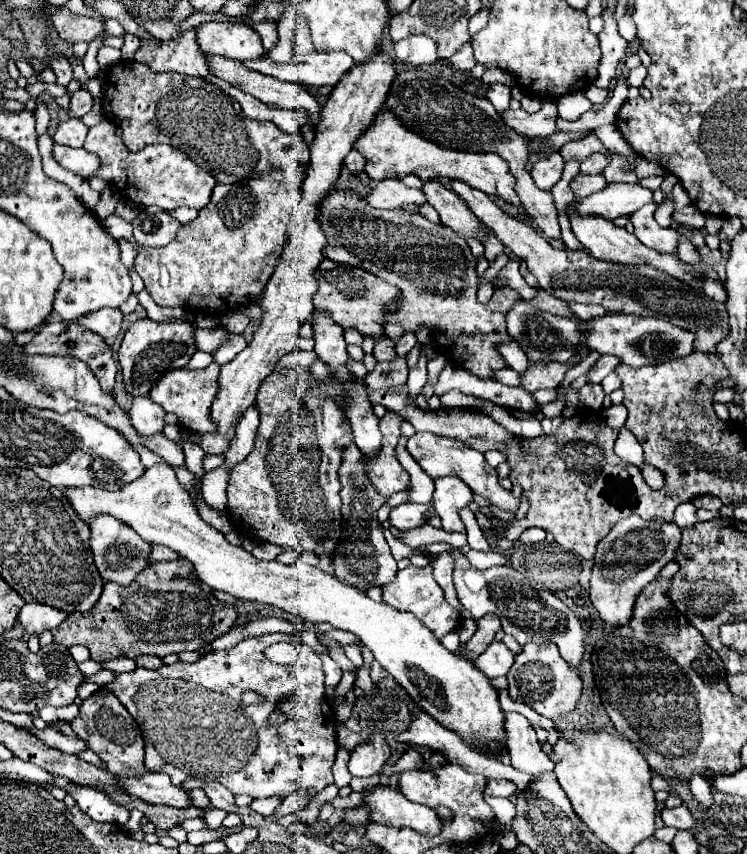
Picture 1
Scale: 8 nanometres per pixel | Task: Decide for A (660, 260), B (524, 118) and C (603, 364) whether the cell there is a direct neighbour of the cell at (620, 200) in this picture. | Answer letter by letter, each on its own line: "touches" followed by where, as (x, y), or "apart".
A: touches (590, 213)
B: apart
C: apart

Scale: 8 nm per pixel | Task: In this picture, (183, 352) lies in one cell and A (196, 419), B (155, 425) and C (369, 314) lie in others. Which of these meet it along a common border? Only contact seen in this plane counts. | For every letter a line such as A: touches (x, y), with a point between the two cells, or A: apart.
A: touches (163, 375)
B: touches (140, 395)
C: apart

